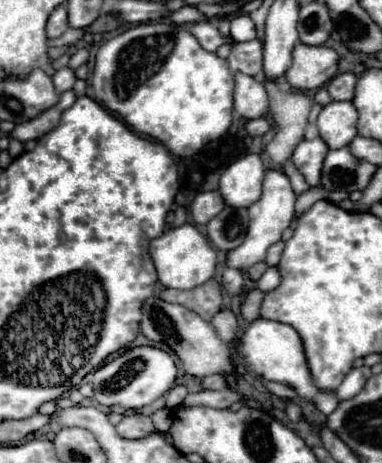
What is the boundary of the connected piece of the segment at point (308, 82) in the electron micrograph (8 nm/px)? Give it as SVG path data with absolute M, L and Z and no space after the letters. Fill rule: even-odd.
M299 43L293 49L293 63L285 73L285 81L299 91L321 89L337 73L337 53L325 45L311 47Z

